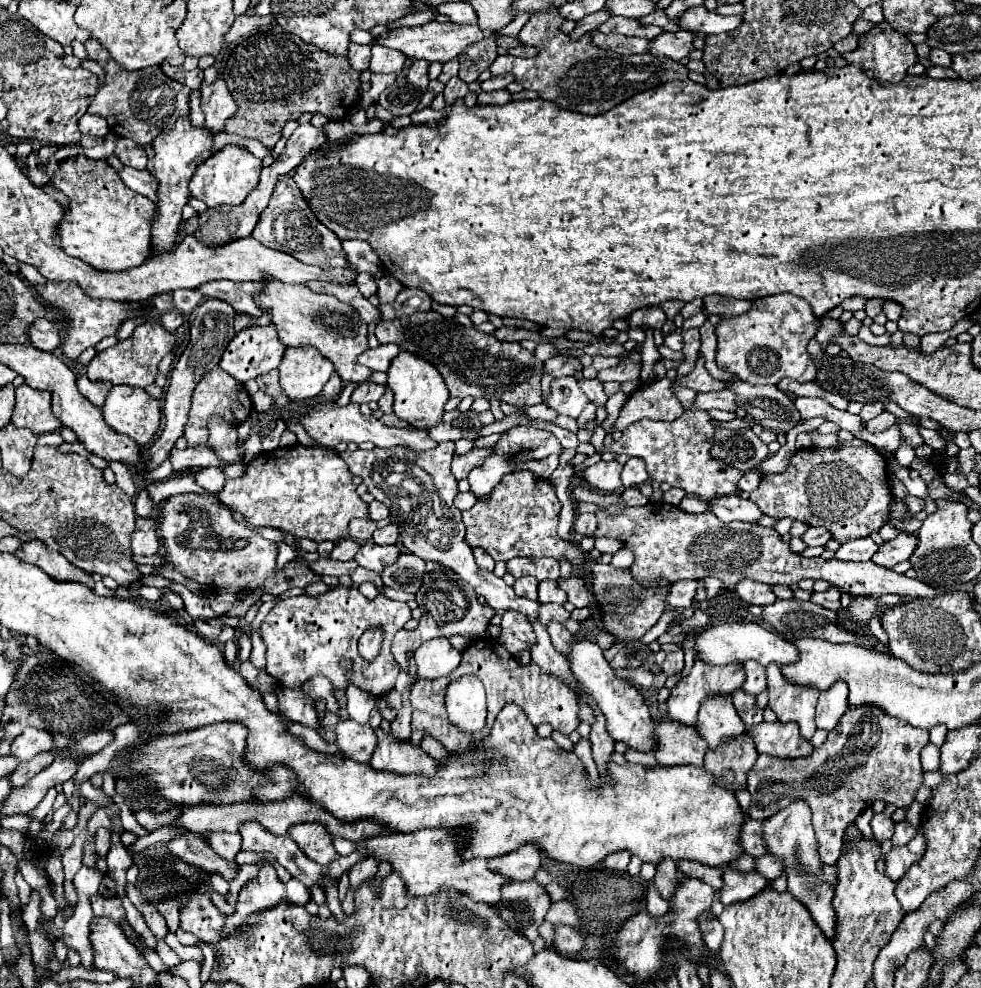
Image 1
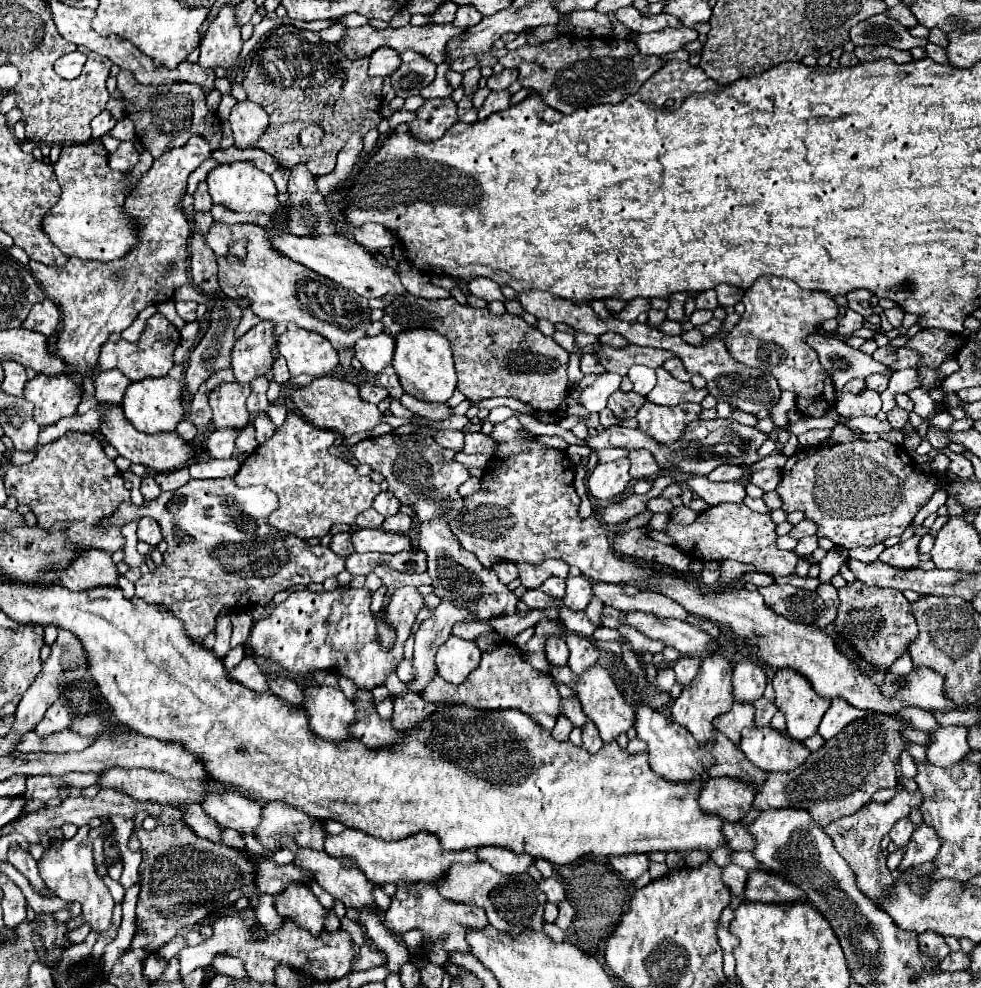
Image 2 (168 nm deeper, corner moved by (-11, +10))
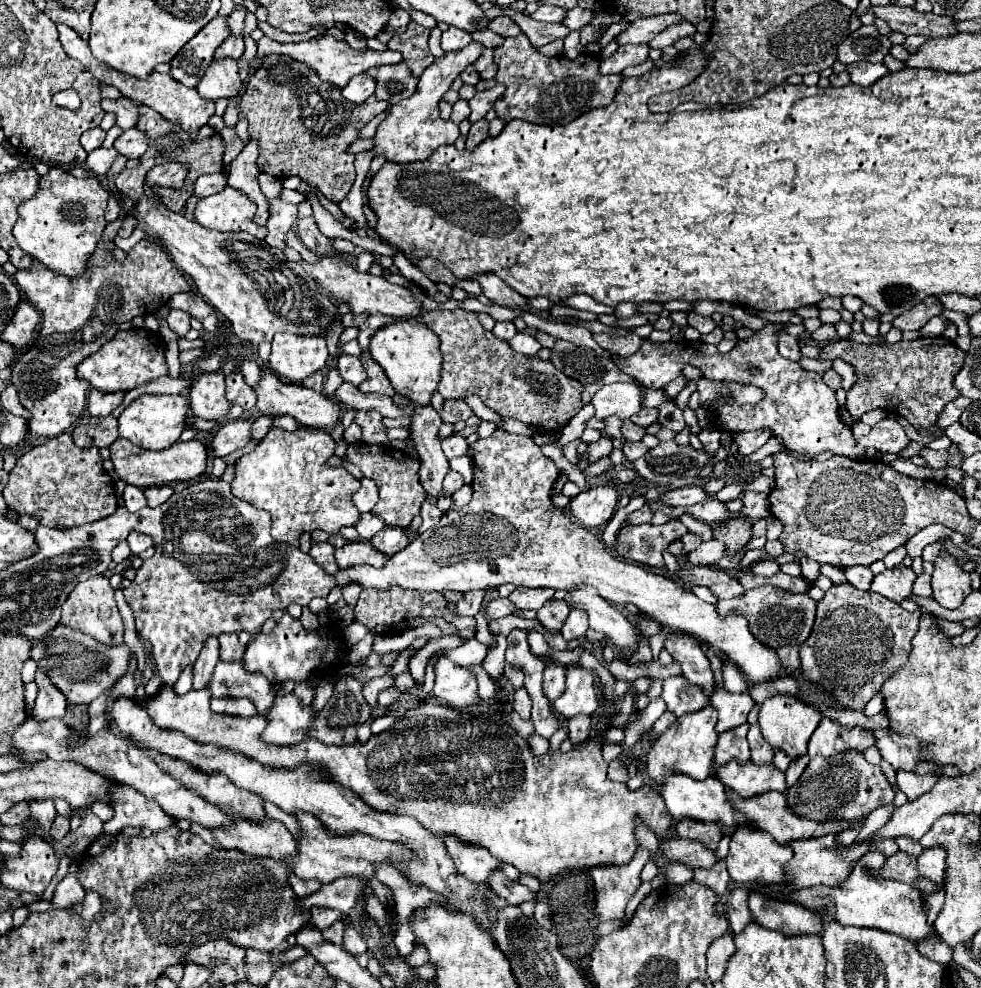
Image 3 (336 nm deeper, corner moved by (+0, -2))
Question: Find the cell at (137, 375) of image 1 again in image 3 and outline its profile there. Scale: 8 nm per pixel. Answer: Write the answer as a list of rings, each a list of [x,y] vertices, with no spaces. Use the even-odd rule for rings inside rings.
[[[129,329],[117,331],[117,335],[99,347],[99,351],[91,353],[77,365],[77,377],[89,381],[95,389],[103,393],[113,391],[131,391],[133,387],[155,379],[159,375],[167,375],[165,363],[165,341],[159,333],[149,329]]]

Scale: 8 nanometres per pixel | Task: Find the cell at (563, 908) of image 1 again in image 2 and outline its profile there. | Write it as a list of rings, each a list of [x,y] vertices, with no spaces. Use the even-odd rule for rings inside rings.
[[[554,877],[544,879],[544,881],[540,883],[540,889],[546,893],[548,901],[554,903],[554,905],[560,905],[562,901],[566,901],[566,891],[564,891],[564,887],[562,887]]]

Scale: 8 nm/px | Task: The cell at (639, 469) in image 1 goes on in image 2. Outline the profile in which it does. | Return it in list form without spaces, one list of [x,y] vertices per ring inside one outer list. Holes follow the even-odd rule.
[[[646,449],[630,451],[628,459],[630,459],[630,475],[634,479],[648,479],[648,477],[654,477],[654,475],[660,473],[660,467],[658,467],[656,459]]]

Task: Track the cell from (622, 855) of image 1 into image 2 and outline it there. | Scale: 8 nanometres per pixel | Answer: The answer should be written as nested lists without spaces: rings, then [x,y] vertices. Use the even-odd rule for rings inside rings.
[[[630,853],[630,855],[618,855],[610,857],[610,865],[614,871],[622,873],[626,881],[636,881],[650,865],[646,853]]]

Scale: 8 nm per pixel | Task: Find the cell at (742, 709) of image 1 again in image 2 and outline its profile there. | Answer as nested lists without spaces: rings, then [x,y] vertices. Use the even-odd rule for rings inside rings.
[[[762,697],[762,699],[758,699],[754,703],[754,707],[756,707],[756,719],[754,719],[754,723],[756,725],[770,725],[772,715],[776,713],[776,705],[770,703],[766,697]]]

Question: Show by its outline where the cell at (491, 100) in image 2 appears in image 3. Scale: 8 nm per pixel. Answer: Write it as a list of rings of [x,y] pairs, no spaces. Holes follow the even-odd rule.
[[[481,119],[479,123],[473,123],[469,135],[467,135],[467,149],[473,151],[479,143],[483,143],[487,139],[487,129],[489,129],[489,123],[485,119]]]

